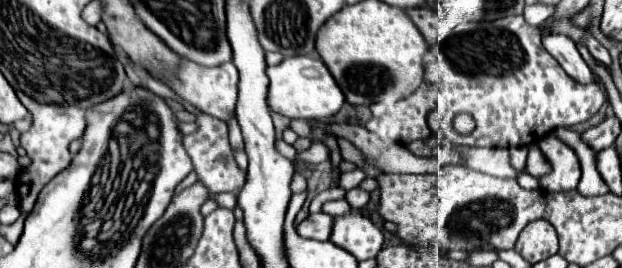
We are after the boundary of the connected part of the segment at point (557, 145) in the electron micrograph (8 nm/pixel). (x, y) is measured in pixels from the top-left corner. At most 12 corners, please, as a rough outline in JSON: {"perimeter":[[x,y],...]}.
{"perimeter":[[558,136],[538,142],[554,166],[540,178],[548,192],[570,192],[580,182],[580,160]]}

